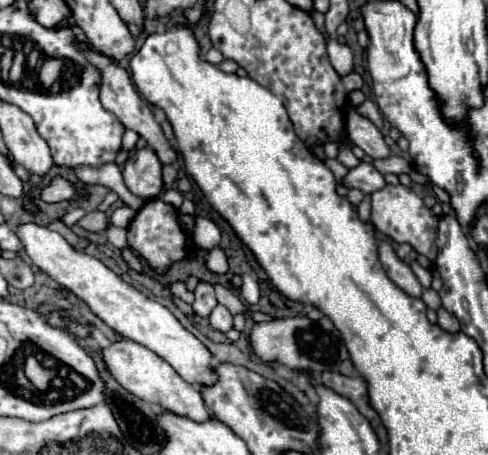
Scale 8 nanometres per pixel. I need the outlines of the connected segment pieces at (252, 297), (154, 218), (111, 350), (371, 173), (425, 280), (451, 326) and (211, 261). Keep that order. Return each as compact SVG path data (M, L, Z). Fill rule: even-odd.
M243 274L242 285L240 288L241 294L249 305L258 303L260 299L261 289L256 278L250 274Z
M150 199L136 213L136 217L128 227L128 245L140 253L140 257L148 263L148 267L152 267L156 273L162 273L174 261L182 261L188 255L188 247L192 245L192 239L178 223L178 211L172 205L164 203L162 199Z
M132 339L112 341L110 347L102 349L102 361L104 361L106 369L110 371L110 375L132 395L136 395L148 403L156 403L166 411L186 415L194 421L206 421L210 417L208 411L204 409L204 401L202 401L202 395L198 393L198 389L194 385L186 383L164 359L160 359L156 353L152 353L144 345L140 345Z
M362 161L360 165L352 167L352 169L346 173L346 177L342 179L342 185L348 187L348 189L360 189L362 193L370 195L372 191L378 191L378 189L384 187L386 183L384 183L382 173L380 173L378 169L374 171L374 165ZM374 177L376 177L376 185L374 185Z
M412 261L412 263L410 263L410 267L412 267L412 271L416 273L416 277L420 279L422 287L424 287L424 289L428 289L428 287L430 287L430 283L432 283L432 273L430 273L428 269L420 267L416 261Z
M444 307L438 309L438 325L448 331L448 333L458 333L460 331L460 325L458 325L458 319L452 317L448 311L444 311Z
M214 247L214 249L206 255L206 261L208 261L210 271L214 271L214 273L226 273L226 269L228 269L226 255L224 255L224 251L222 251L220 247Z

